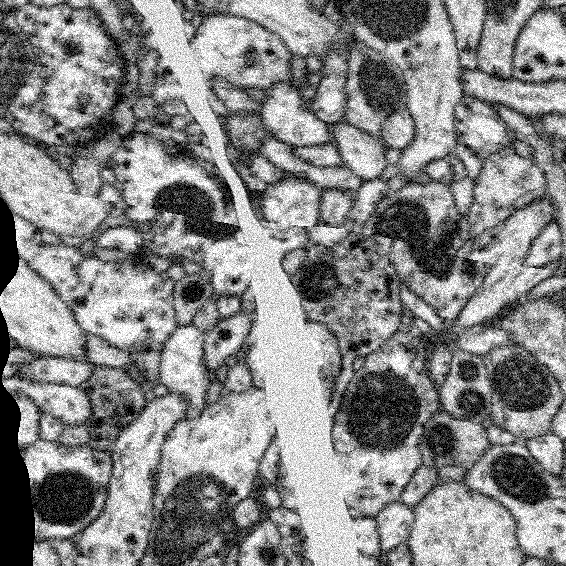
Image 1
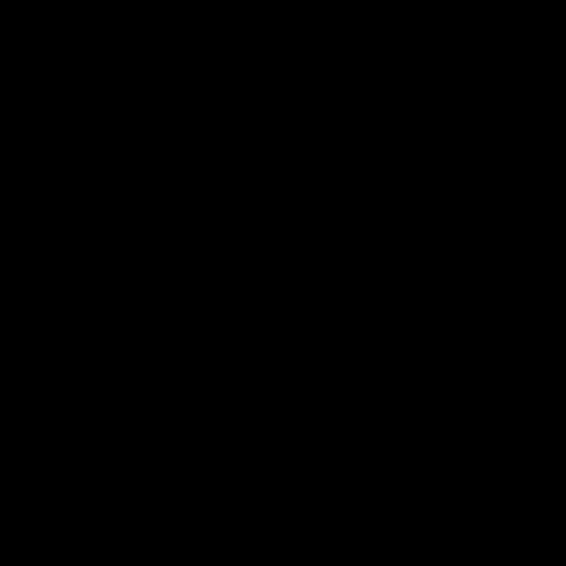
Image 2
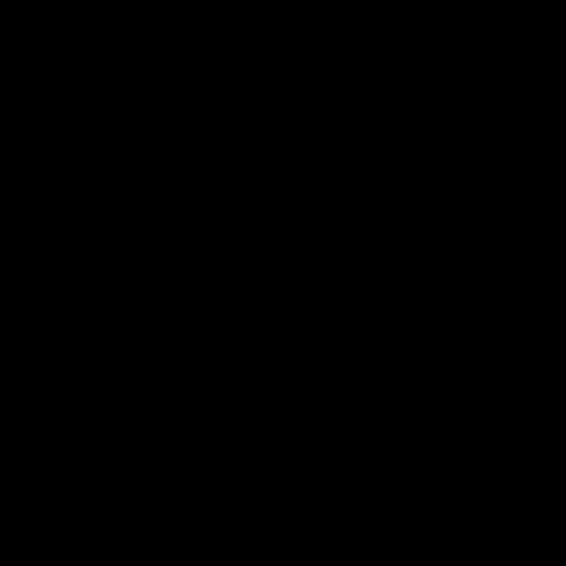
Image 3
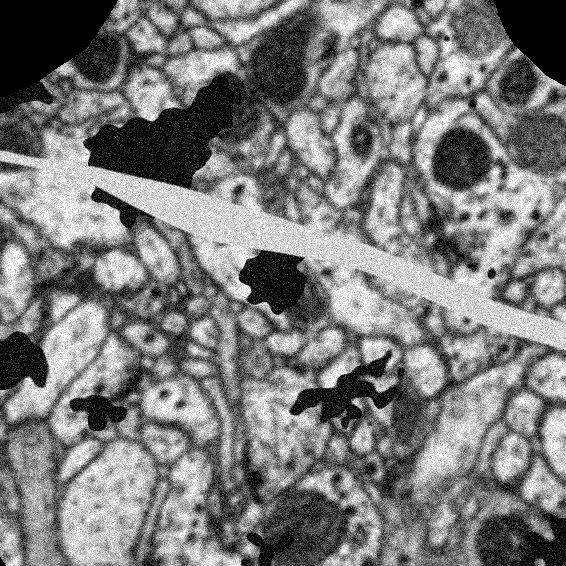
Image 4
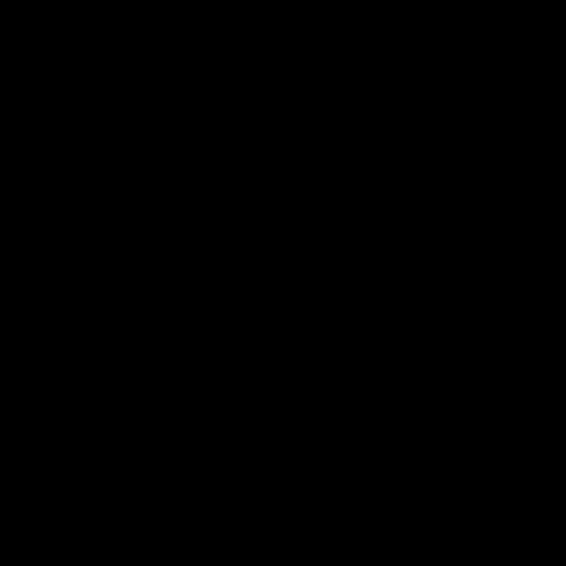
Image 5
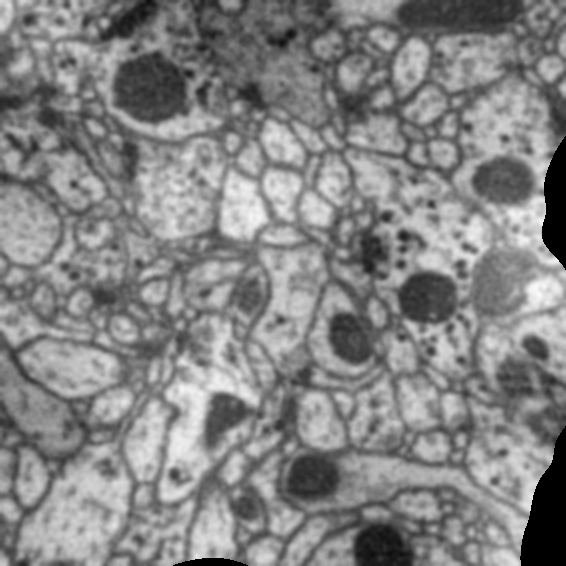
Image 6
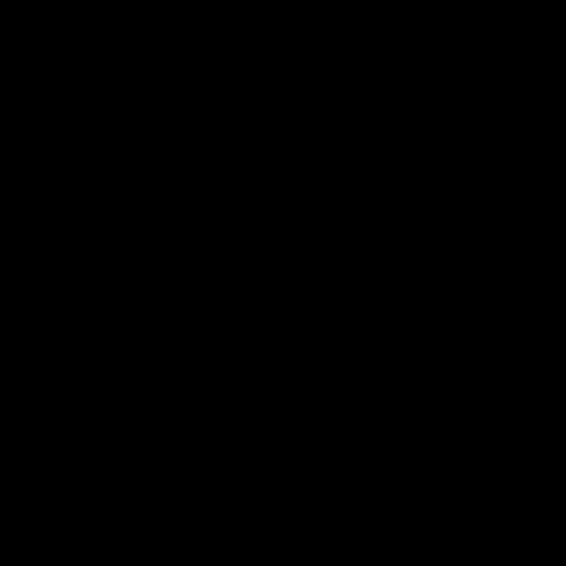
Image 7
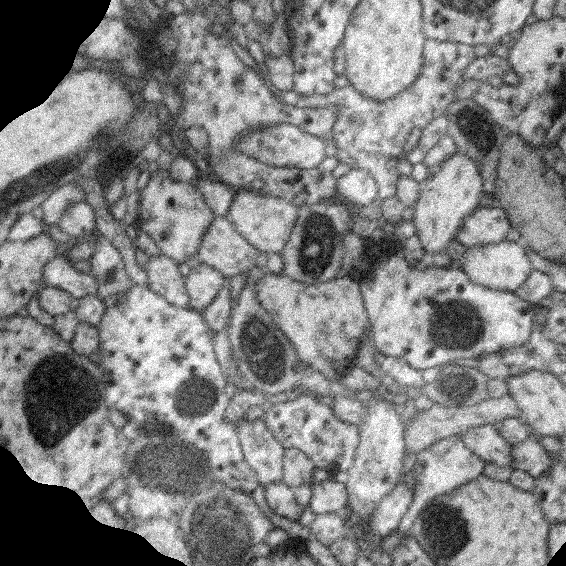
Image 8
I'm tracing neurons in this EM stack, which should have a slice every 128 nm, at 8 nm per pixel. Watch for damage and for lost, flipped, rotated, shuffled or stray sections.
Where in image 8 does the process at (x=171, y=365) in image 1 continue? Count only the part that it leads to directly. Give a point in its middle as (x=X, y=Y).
(x=485, y=226)

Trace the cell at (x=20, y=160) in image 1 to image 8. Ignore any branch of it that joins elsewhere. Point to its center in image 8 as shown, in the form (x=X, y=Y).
(x=383, y=43)

